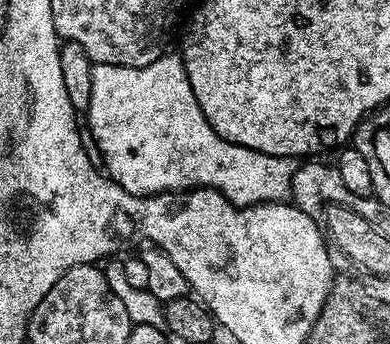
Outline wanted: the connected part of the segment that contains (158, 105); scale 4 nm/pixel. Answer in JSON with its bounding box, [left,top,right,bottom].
[87,53,298,207]

